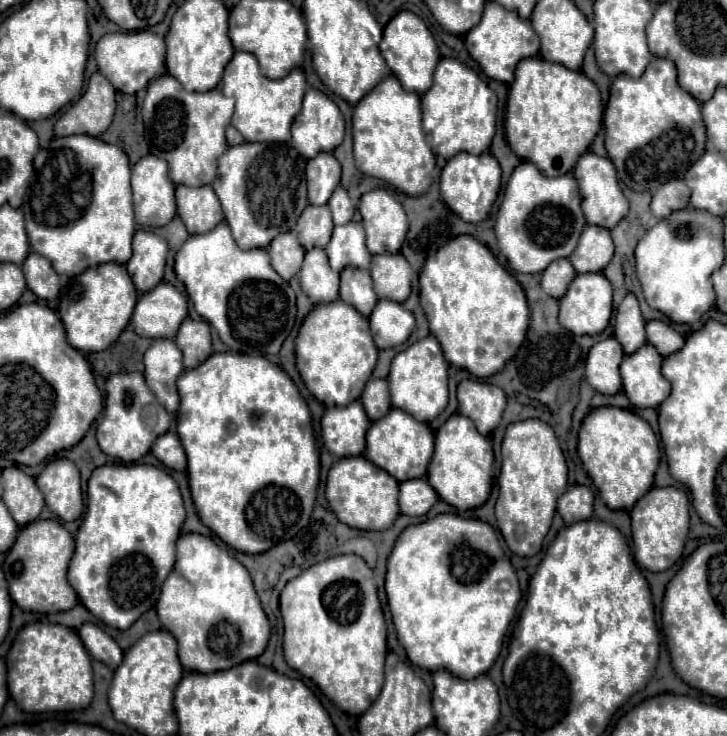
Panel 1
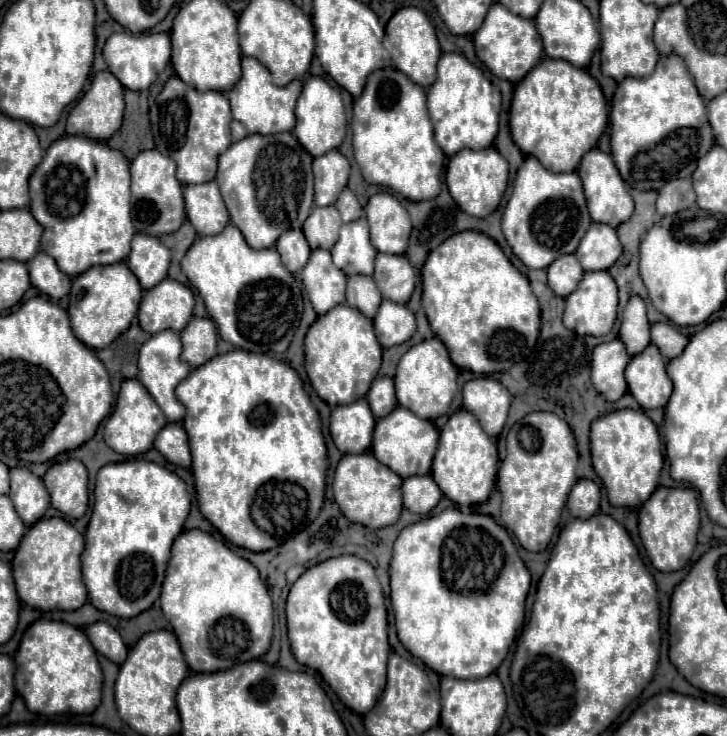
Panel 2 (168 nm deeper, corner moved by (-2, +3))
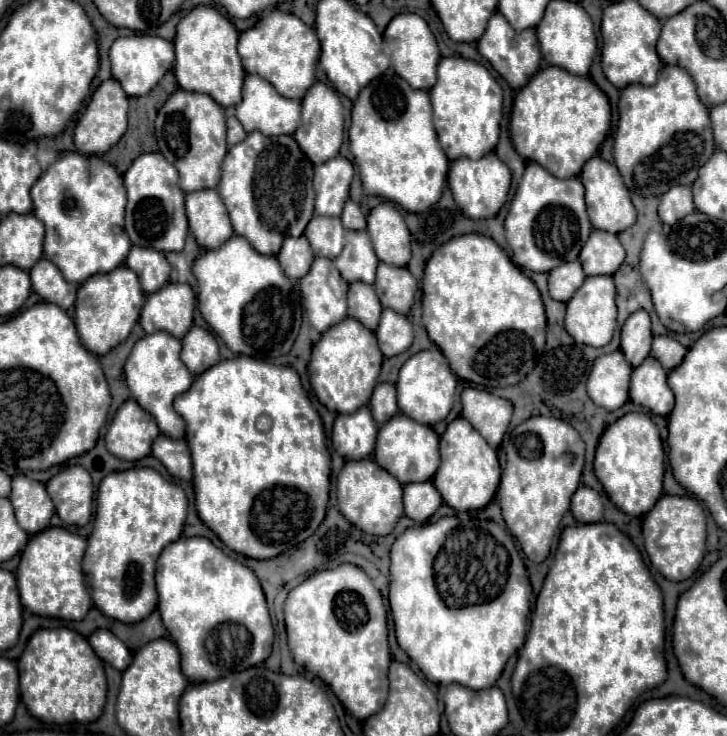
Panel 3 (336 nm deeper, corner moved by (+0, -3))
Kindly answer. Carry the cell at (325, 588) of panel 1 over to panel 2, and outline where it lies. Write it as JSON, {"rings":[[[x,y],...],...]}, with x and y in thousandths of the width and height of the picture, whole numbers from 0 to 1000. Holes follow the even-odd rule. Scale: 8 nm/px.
{"rings":[[[469,754],[422,773],[395,811],[395,855],[400,885],[414,904],[436,909],[464,947],[488,969],[505,969],[519,955],[532,923],[532,825],[516,773],[497,757]]]}

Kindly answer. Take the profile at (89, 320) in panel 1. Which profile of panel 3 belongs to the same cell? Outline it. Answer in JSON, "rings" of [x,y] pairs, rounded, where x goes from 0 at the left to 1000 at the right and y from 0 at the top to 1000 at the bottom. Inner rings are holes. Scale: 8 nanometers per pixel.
{"rings":[[[172,360],[155,365],[153,371],[133,371],[131,376],[122,376],[109,390],[103,409],[103,442],[109,447],[109,461],[114,463],[117,474],[131,482],[144,482],[155,471],[169,466],[191,433],[197,406],[199,398],[186,368],[175,365]]]}

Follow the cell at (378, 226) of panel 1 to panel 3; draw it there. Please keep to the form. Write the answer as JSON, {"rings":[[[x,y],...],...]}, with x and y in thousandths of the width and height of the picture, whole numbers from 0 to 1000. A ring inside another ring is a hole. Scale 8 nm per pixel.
{"rings":[[[521,276],[505,292],[505,317],[519,349],[532,360],[557,363],[565,352],[563,311],[541,276]]]}

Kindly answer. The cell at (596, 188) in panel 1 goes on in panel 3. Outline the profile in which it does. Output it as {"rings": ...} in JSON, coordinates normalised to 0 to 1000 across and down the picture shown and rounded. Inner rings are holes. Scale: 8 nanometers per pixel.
{"rings":[[[813,213],[807,219],[807,224],[802,227],[796,243],[805,251],[805,273],[807,273],[807,289],[813,298],[813,306],[818,311],[829,311],[838,317],[854,317],[860,311],[865,311],[873,303],[873,281],[868,276],[865,260],[857,251],[857,243],[851,238],[851,232],[846,230],[843,221],[829,219],[827,213]]]}

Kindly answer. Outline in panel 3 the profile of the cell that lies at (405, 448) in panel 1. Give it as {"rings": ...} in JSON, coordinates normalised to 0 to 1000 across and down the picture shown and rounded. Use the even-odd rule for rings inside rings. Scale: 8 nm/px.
{"rings":[[[546,561],[543,567],[538,567],[538,572],[532,572],[532,577],[521,583],[516,626],[521,629],[521,635],[546,648],[554,659],[568,654],[590,654],[604,635],[604,594],[593,580],[576,577],[574,572],[565,572],[565,567]]]}

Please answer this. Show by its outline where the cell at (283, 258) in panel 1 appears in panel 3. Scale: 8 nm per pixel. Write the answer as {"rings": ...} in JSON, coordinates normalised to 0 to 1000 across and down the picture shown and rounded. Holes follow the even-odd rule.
{"rings":[[[395,322],[389,327],[389,338],[381,344],[381,352],[400,379],[414,379],[431,357],[431,344],[425,336],[425,327],[417,322]]]}

